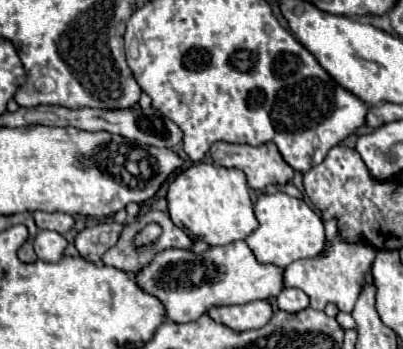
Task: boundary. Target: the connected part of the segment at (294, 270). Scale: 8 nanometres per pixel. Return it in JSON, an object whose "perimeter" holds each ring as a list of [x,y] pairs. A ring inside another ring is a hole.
{"perimeter":[[[341,236],[335,238],[327,256],[317,256],[311,260],[299,260],[287,266],[285,270],[285,286],[287,288],[301,288],[309,300],[311,308],[323,310],[325,304],[333,302],[341,312],[353,310],[353,296],[349,296],[349,246],[343,242]]]}

